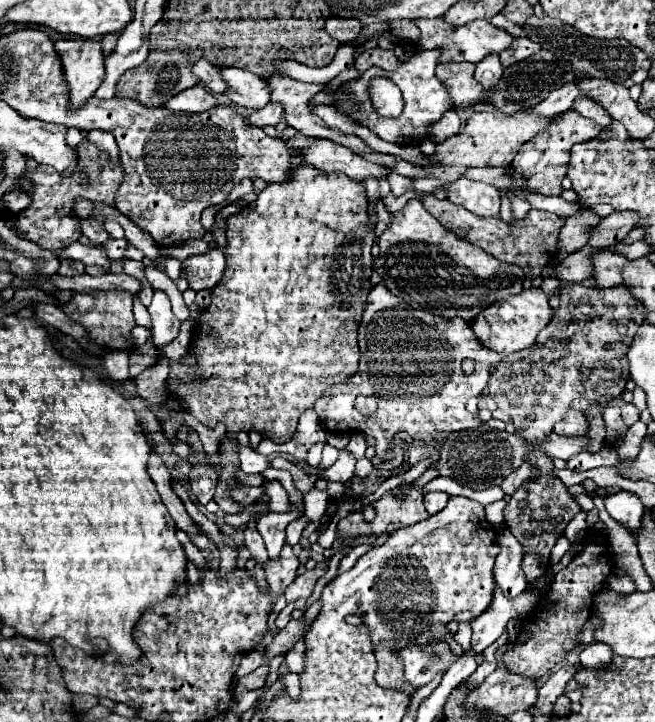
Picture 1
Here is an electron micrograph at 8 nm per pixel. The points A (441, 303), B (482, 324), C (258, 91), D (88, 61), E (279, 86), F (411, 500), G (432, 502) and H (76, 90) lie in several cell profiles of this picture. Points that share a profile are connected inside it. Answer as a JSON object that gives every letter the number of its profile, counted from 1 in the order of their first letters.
{"A":1,"B":2,"C":3,"D":4,"E":5,"F":6,"G":7,"H":4}

